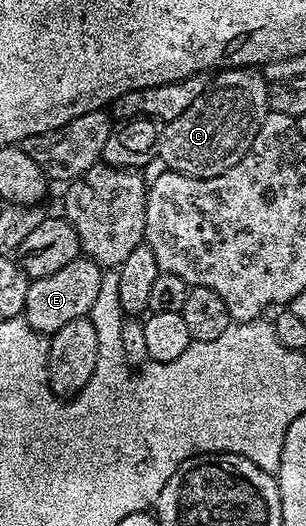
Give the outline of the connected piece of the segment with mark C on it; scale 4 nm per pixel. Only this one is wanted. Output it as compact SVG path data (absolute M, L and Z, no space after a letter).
M226 68L212 75L209 86L201 93L199 100L187 108L187 112L175 116L175 120L160 127L155 147L156 157L161 157L166 162L164 165L176 174L192 178L214 178L227 172L227 168L235 168L235 164L247 156L251 144L255 144L255 136L259 136L263 120L270 112L269 83L265 81L260 69Z

